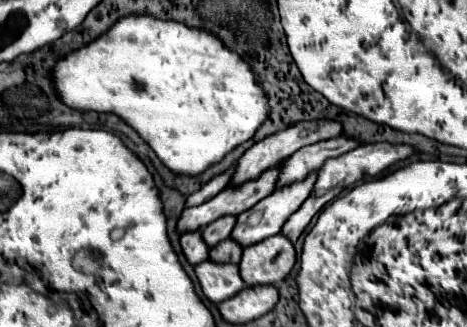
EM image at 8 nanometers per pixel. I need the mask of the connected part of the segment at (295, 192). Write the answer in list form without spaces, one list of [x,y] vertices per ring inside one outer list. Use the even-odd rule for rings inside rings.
[[[317,172],[309,174],[305,182],[295,182],[293,186],[283,186],[275,190],[267,198],[259,200],[253,208],[241,212],[237,216],[237,224],[231,232],[231,238],[237,240],[243,248],[253,242],[261,242],[273,234],[281,232],[285,218],[305,202],[309,190],[313,190],[313,182],[317,180]]]

